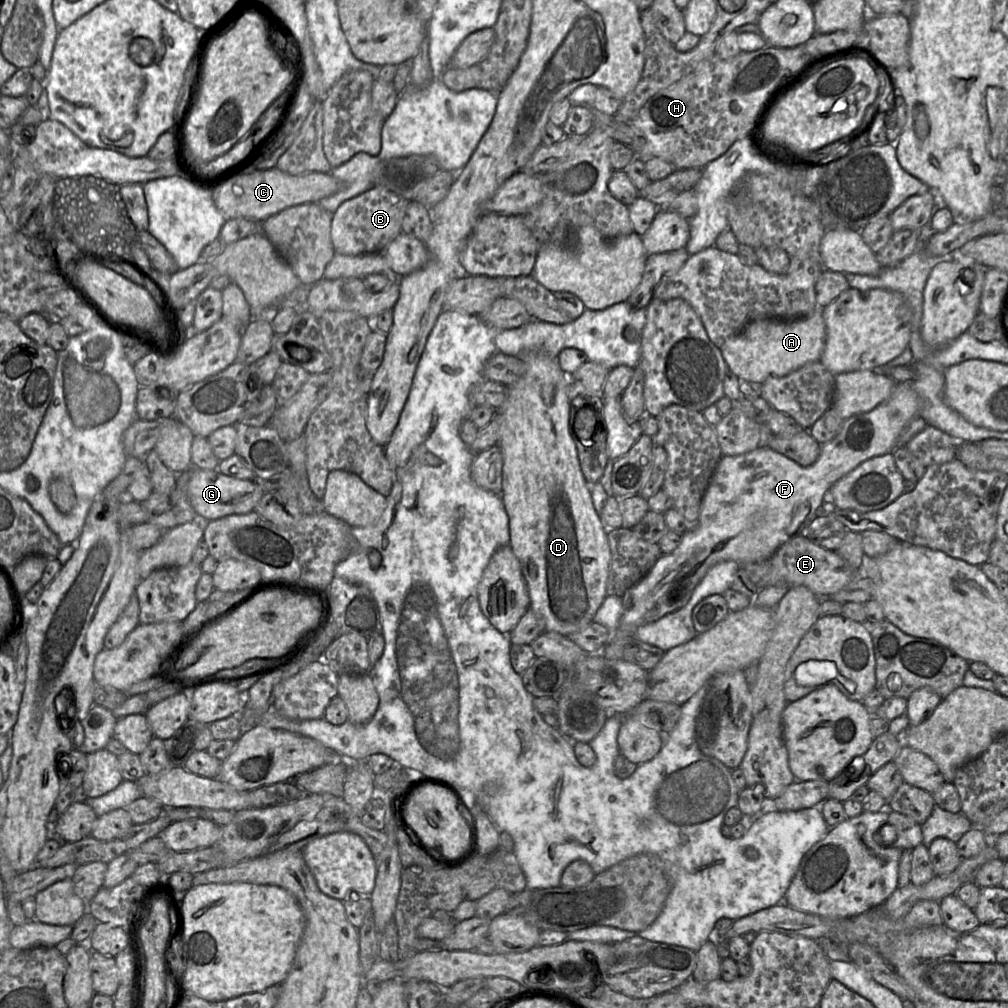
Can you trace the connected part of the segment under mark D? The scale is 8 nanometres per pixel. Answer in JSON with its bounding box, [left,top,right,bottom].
[493,352,611,637]

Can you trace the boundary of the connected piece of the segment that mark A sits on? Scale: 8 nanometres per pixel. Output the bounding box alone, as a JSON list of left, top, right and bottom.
[720,309,826,383]

